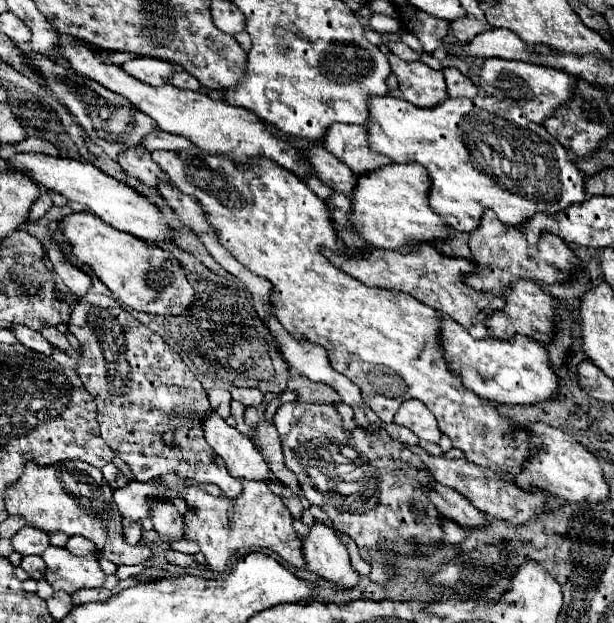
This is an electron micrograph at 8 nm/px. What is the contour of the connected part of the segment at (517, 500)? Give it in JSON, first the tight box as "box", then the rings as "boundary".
{"box":[409,445,545,525],"boundary":[[[419,445],[415,447],[409,447],[415,455],[423,457],[425,459],[425,465],[429,469],[429,473],[435,477],[437,483],[441,485],[447,485],[447,487],[453,487],[457,489],[461,495],[465,495],[479,511],[485,511],[497,519],[503,519],[503,521],[509,521],[509,523],[515,523],[515,525],[521,525],[529,519],[533,519],[537,513],[543,511],[543,501],[545,501],[545,493],[543,491],[523,491],[521,487],[517,487],[515,483],[499,477],[497,473],[489,471],[487,467],[481,467],[481,465],[475,465],[471,461],[467,461],[465,457],[463,459],[447,459],[447,457],[433,457],[429,455],[425,449],[421,449]]]}

